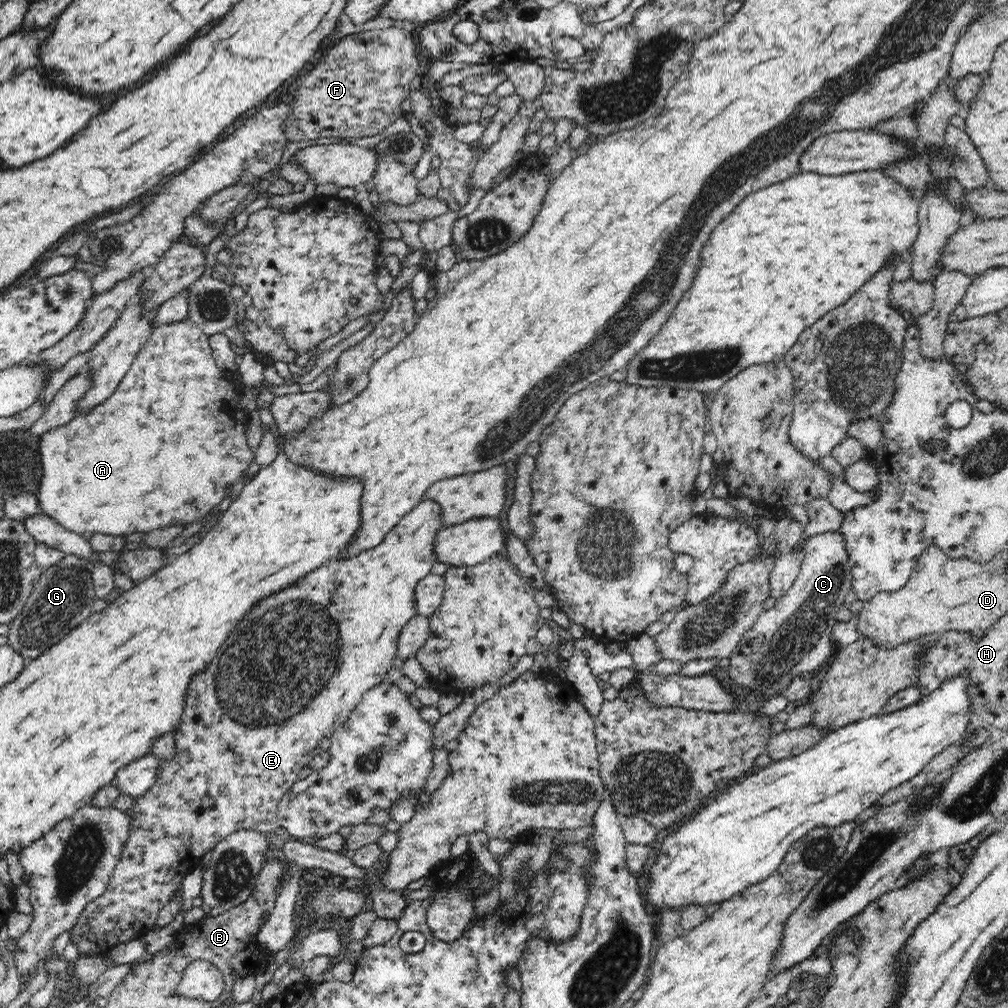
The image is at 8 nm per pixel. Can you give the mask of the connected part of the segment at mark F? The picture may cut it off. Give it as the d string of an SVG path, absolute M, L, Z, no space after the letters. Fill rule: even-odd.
M396 26L371 29L341 38L324 55L324 60L316 63L310 74L301 75L297 91L293 98L292 118L288 120L286 137L288 141L300 142L319 138L362 138L382 133L398 118L404 116L402 102L409 98L410 82L416 75L422 74L427 60L418 57L414 30L410 32Z

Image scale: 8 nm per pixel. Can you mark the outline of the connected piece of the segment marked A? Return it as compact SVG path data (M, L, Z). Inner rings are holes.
M188 316L176 322L156 325L154 332L136 355L130 370L124 375L122 382L118 384L118 388L114 390L112 396L90 410L78 412L68 424L50 429L41 436L39 451L43 472L40 488L36 495L39 507L44 514L51 516L66 530L88 536L100 532L100 534L120 537L134 532L146 533L170 525L182 525L184 528L187 524L204 520L214 510L214 507L228 496L227 490L230 490L238 481L242 481L246 474L252 473L249 467L255 462L255 451L250 449L246 437L250 415L246 409L240 406L239 400L239 396L242 396L246 387L238 375L233 377L233 373L228 373L217 365L208 338L209 336L200 326Z

